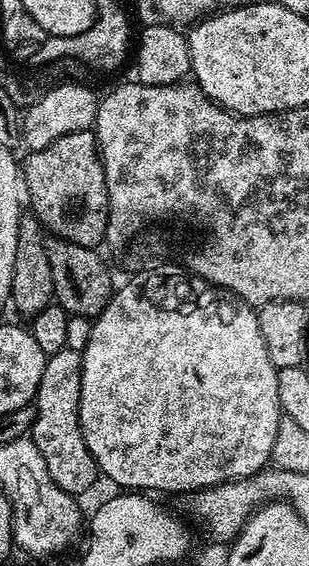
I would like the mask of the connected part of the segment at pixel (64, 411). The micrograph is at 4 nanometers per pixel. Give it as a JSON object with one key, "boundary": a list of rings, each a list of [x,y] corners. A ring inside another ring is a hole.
{"boundary":[[[72,346],[63,348],[58,350],[58,354],[48,357],[46,366],[42,370],[42,382],[38,382],[38,390],[36,391],[34,401],[36,417],[32,420],[30,438],[34,442],[34,446],[38,446],[38,454],[42,454],[42,459],[45,460],[46,470],[50,470],[50,478],[54,478],[54,482],[58,482],[58,486],[62,486],[62,490],[66,490],[72,496],[80,498],[83,497],[83,492],[88,492],[95,486],[98,469],[95,458],[86,446],[86,438],[82,434],[82,426],[80,425],[82,362],[84,357],[77,349],[75,352],[74,348]]]}

